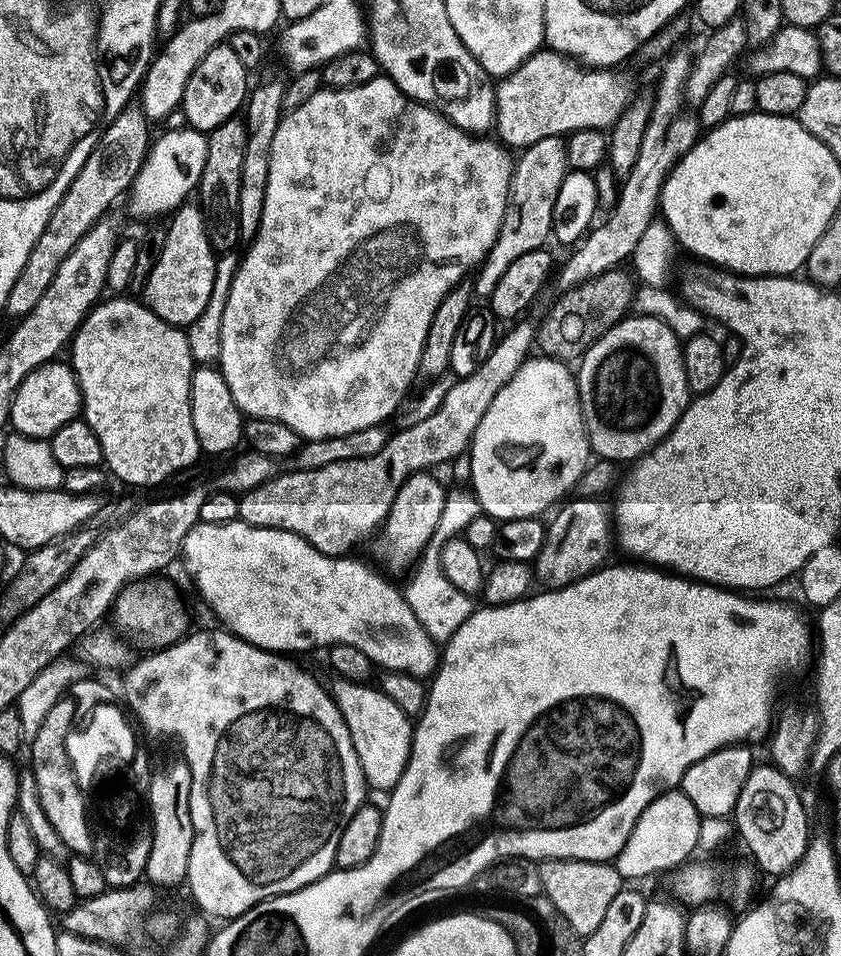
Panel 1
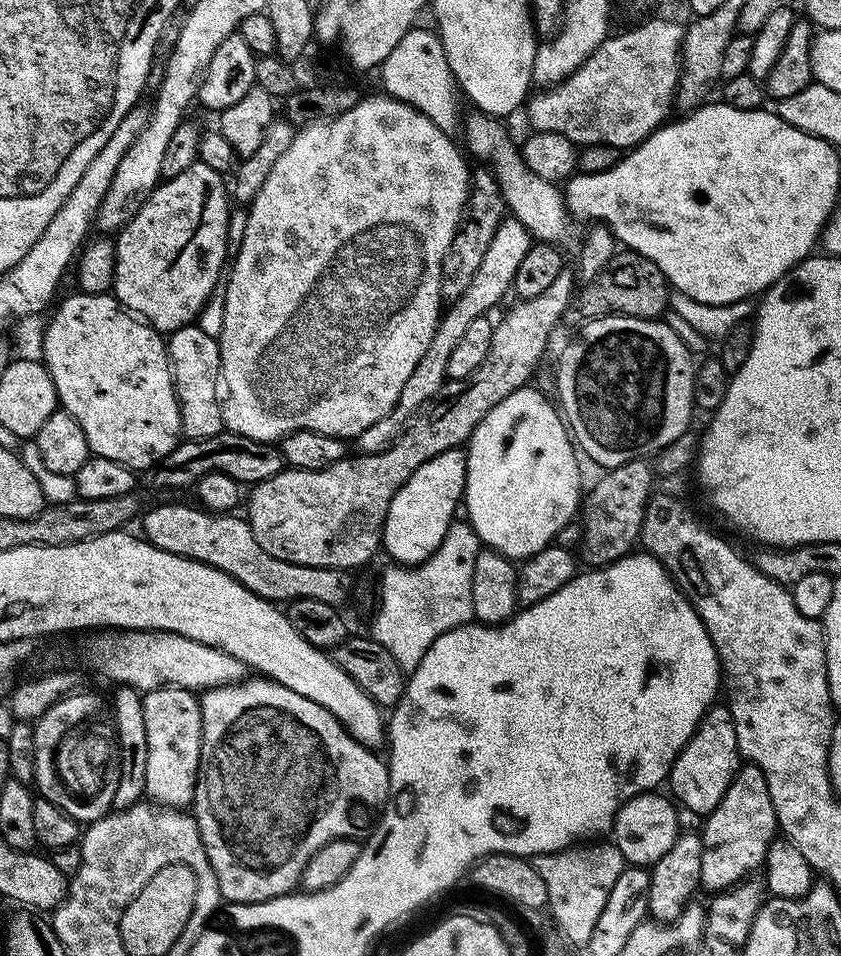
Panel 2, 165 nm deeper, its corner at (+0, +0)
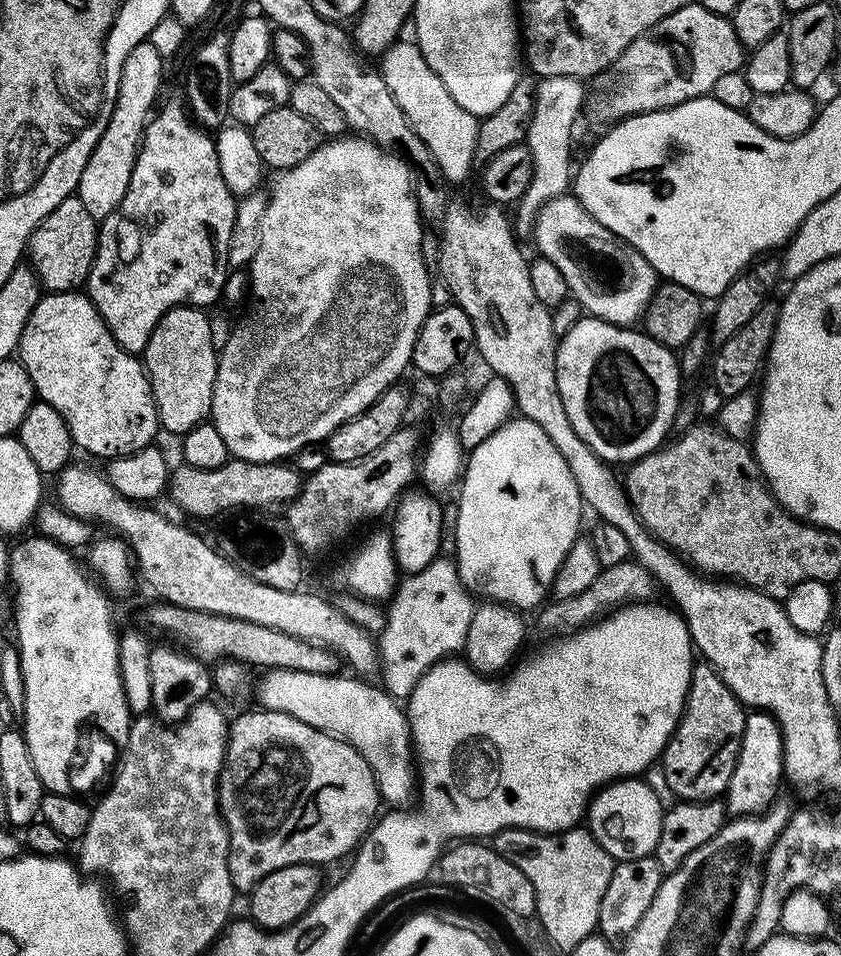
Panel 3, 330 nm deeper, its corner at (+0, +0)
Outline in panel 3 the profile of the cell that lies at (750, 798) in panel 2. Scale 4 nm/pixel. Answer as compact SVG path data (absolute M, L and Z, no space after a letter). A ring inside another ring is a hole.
M749 711L744 718L744 733L742 734L742 746L738 750L738 762L734 766L734 774L730 774L728 783L727 815L739 818L759 813L773 799L771 796L779 790L783 774L784 747L778 722L768 712Z

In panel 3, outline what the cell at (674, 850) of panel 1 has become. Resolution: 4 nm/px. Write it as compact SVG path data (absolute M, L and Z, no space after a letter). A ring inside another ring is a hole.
M644 778L615 780L607 784L592 797L586 808L586 827L603 848L611 854L613 861L633 860L651 856L658 846L658 834L662 834L662 818L666 809L659 805L658 797Z

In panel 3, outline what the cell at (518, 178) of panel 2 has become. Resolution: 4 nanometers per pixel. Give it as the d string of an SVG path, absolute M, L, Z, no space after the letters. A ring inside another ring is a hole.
M565 194L546 202L544 209L536 216L535 232L537 248L535 251L550 262L554 262L558 270L562 270L571 299L576 300L587 315L596 316L608 324L632 326L648 311L648 303L651 302L658 287L658 273L636 248L615 236L609 228L602 226L602 222L593 218L580 205L575 195Z

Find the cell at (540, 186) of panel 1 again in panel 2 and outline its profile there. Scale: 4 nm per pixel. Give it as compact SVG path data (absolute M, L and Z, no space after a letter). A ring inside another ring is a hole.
M505 218L502 226L498 226L494 238L490 242L486 255L482 258L482 263L478 265L478 271L474 273L474 278L470 281L470 286L466 286L466 291L462 293L462 298L458 298L447 311L441 315L440 321L436 324L434 338L430 338L430 346L426 346L426 354L418 361L418 366L410 374L406 386L402 386L402 394L398 394L398 402L374 426L366 426L360 436L355 437L354 448L357 453L369 456L370 454L382 454L390 450L402 438L402 434L407 430L408 425L431 404L432 399L440 393L440 387L446 383L446 366L450 362L450 353L454 346L458 346L469 328L470 322L474 318L482 318L491 313L491 308L503 298L512 292L512 283L514 274L518 270L522 258L526 258L526 250L534 242L534 237L514 218Z

